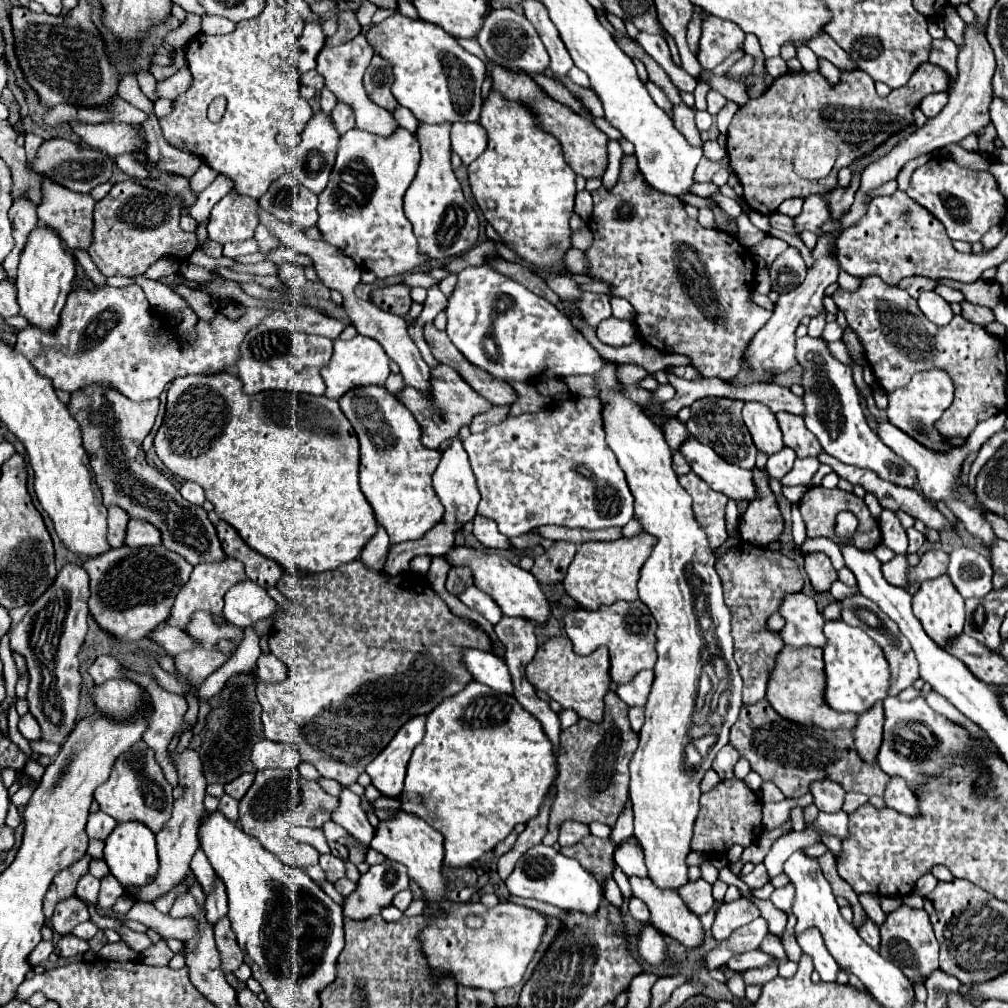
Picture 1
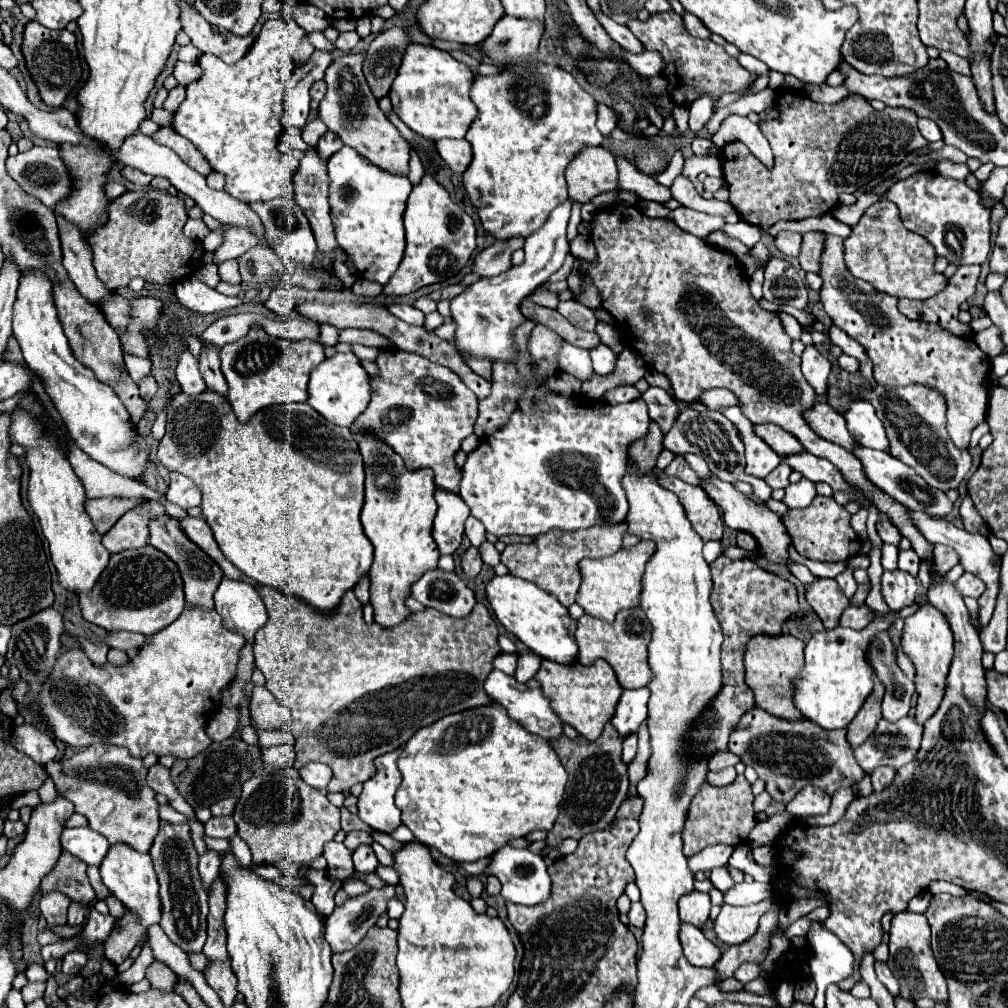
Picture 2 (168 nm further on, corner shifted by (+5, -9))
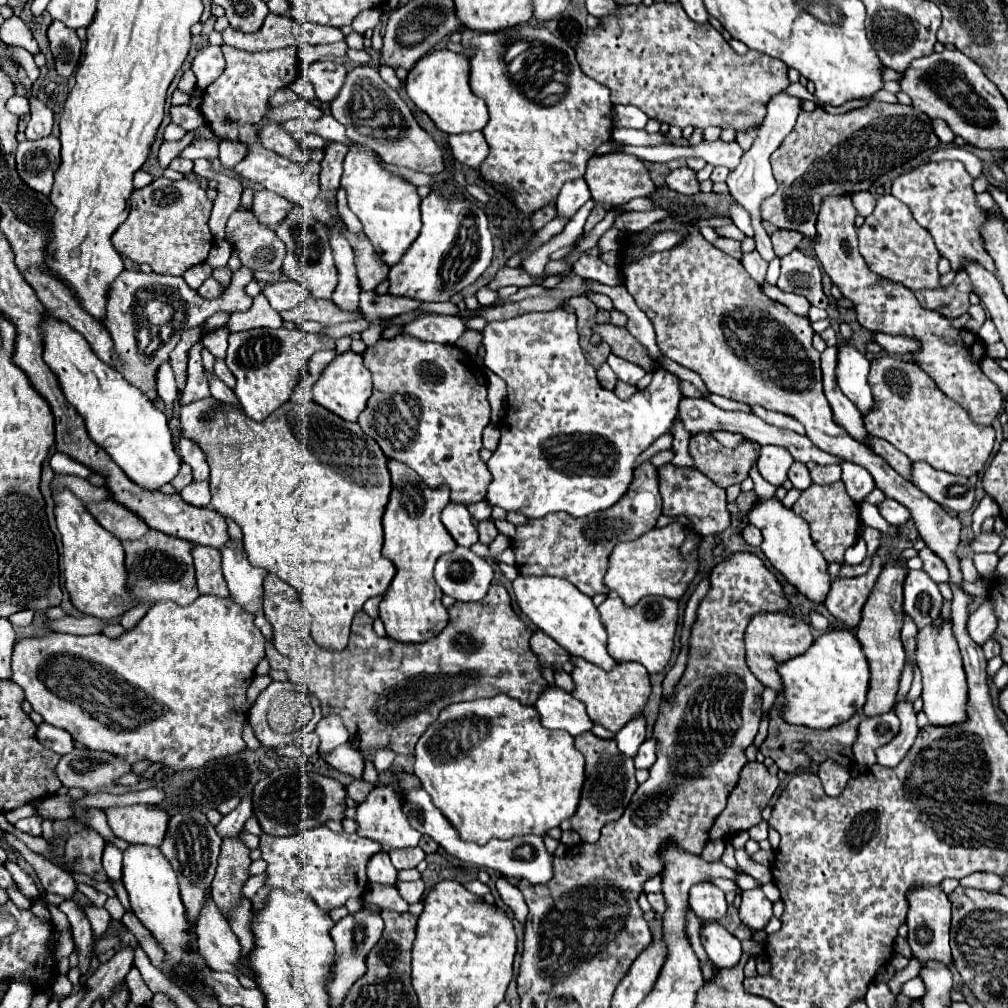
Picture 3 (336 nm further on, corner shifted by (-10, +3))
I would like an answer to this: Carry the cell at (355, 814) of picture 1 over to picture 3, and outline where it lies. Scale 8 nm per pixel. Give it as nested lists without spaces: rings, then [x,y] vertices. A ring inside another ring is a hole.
[[[382,852],[374,854],[372,860],[368,862],[368,880],[386,884],[386,886],[394,886],[396,878],[398,878],[398,870],[392,866],[390,856],[384,856]]]

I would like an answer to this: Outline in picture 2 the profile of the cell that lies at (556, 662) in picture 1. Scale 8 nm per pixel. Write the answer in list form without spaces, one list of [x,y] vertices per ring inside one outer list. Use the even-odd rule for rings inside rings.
[[[543,658],[541,668],[535,674],[535,680],[541,684],[543,694],[549,698],[553,712],[567,724],[571,724],[587,740],[597,740],[603,732],[603,726],[613,718],[615,706],[623,688],[617,684],[613,668],[605,660],[597,660],[591,666],[583,664],[559,664]]]

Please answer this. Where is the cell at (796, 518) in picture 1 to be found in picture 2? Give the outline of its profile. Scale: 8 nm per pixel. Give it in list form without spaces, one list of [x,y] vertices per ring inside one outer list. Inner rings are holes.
[[[790,560],[789,569],[791,573],[797,577],[804,586],[807,586],[807,584],[813,582],[813,580],[816,578],[816,576],[813,575],[806,566],[795,561]]]

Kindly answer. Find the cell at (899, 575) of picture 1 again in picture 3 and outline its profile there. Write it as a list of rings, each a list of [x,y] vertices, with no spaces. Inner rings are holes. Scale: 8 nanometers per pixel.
[[[910,570],[904,582],[904,612],[922,630],[940,618],[944,598],[938,584],[924,570]]]

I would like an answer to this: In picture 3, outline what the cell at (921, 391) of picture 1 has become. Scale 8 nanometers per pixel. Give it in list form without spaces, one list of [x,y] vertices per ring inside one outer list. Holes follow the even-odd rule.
[[[884,354],[872,362],[868,382],[874,406],[864,414],[864,426],[872,436],[890,442],[912,462],[926,462],[934,470],[962,476],[972,476],[982,470],[994,446],[994,428],[976,424],[918,364]]]

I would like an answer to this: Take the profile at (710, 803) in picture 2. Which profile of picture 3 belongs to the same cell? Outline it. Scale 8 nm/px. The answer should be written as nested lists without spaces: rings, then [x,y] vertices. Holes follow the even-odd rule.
[[[748,762],[748,764],[742,768],[742,772],[740,772],[740,780],[738,780],[736,788],[734,788],[732,794],[728,796],[726,808],[724,808],[722,814],[718,816],[714,828],[710,830],[710,840],[718,840],[718,838],[724,840],[726,834],[740,832],[740,830],[748,830],[748,828],[756,826],[756,824],[762,820],[762,816],[760,816],[762,808],[768,806],[768,802],[770,802],[770,798],[774,796],[774,792],[776,792],[778,786],[780,786],[780,780],[778,780],[776,776],[772,776],[764,764],[760,764],[760,762]]]

